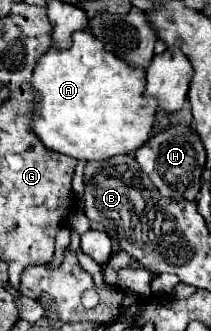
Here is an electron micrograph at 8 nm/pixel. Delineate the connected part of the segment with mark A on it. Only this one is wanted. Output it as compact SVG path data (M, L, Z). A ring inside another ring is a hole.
M74 32L70 48L52 46L36 62L32 132L48 150L86 162L134 152L150 138L158 110L154 100L142 96L144 84L144 72L134 72L122 60L114 60L90 32Z

